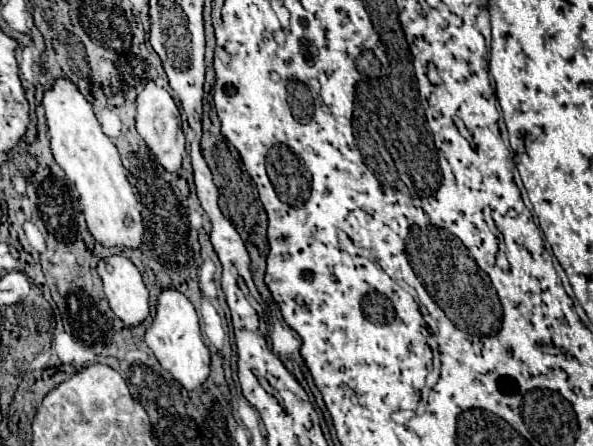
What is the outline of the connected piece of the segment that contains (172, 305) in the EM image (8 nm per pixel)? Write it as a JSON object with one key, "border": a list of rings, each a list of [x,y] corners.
{"border":[[[163,288],[151,326],[145,332],[145,344],[153,350],[159,364],[187,390],[195,390],[209,376],[209,352],[199,330],[199,316],[191,300],[175,288]]]}

